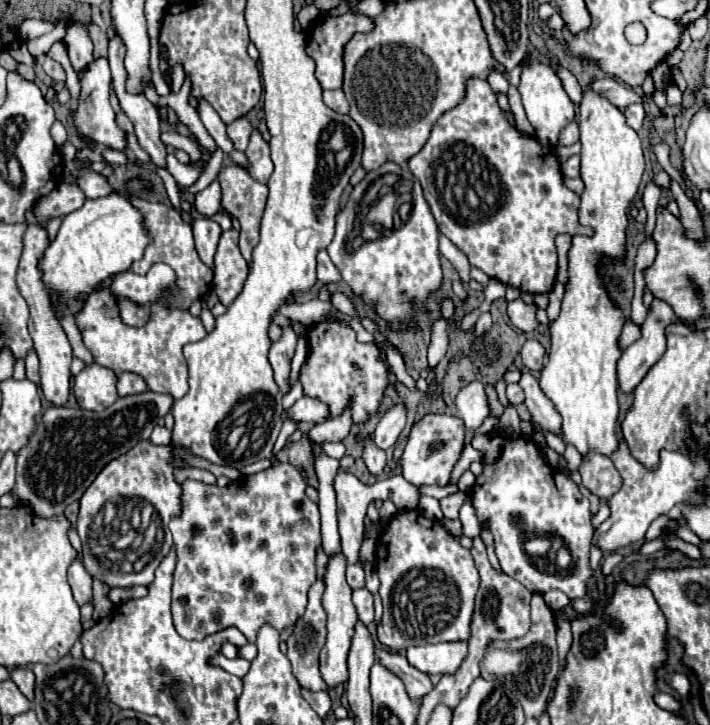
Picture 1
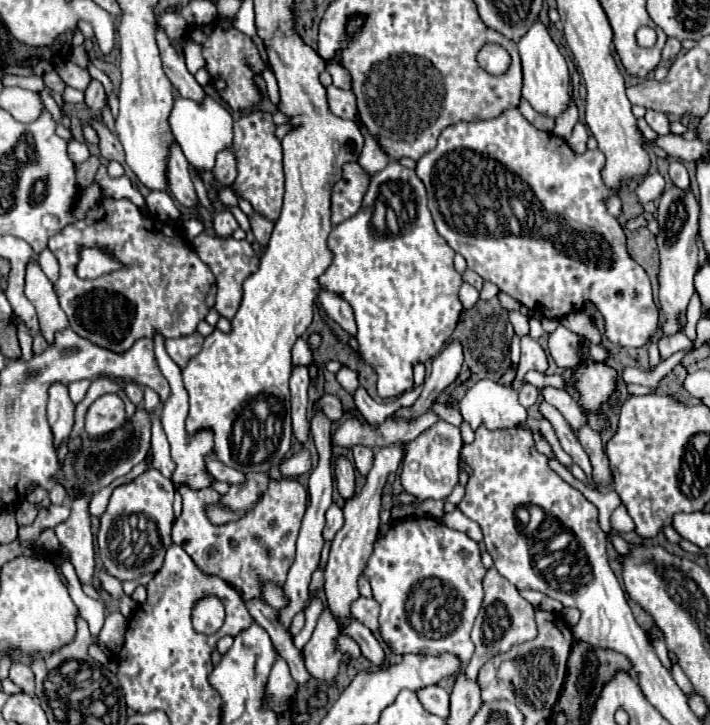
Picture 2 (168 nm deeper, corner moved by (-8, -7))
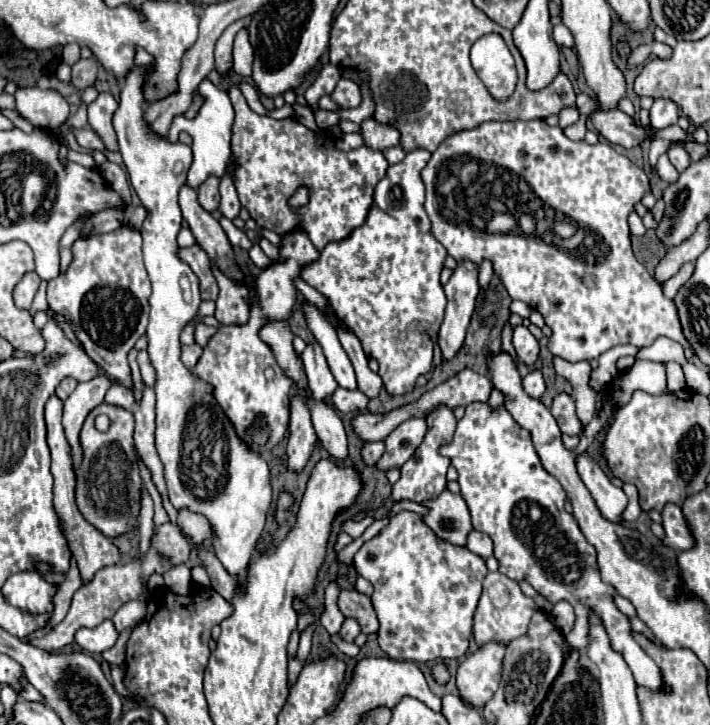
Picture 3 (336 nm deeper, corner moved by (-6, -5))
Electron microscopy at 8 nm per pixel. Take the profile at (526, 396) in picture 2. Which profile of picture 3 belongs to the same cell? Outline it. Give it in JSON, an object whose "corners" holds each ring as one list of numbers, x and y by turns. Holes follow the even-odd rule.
{"corners":[[539,368,531,370,525,378,523,378,523,388,529,392,529,396,533,398,539,398,543,392,545,392,545,380,543,380,543,374]]}

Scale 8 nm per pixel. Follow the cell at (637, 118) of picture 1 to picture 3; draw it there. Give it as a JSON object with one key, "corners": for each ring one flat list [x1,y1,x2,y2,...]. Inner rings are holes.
{"corners":[[657,98,651,106,651,124,655,128,667,128,677,124,679,120,679,106,669,98]]}

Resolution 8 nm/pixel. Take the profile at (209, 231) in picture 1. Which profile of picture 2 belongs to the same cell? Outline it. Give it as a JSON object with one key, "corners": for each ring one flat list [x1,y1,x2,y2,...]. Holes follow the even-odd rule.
{"corners":[[225,210,225,212,215,214,215,218,213,218,213,230,215,230,215,234,217,234,219,238,229,238,237,228,239,228,239,224,237,224,237,220,233,218,231,212]]}

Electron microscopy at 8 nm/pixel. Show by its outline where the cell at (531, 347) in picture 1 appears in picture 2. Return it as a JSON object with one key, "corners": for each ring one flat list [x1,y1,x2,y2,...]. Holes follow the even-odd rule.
{"corners":[[523,336,521,338,521,364,517,372,529,372,529,370,537,370,537,372,545,372,549,366,547,362,547,354,545,350,539,346,537,340,533,340,531,336]]}

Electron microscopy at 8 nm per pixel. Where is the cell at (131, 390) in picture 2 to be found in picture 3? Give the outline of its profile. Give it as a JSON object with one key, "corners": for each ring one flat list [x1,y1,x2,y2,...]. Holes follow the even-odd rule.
{"corners":[[113,384,113,386,109,388,109,392,105,394,105,402,111,404,111,406,121,406,121,408,125,408,125,410,131,410,133,404,135,404,135,396,133,396,133,392,129,392,127,388,121,388,121,386]]}

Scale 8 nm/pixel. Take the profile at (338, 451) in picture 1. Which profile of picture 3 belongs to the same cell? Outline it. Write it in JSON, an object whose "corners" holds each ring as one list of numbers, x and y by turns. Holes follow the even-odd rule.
{"corners":[[317,342,307,344,301,358,305,364,305,372,309,378,309,390,311,390,313,398,327,398,329,394,333,394,337,388,337,382,333,380,333,374,329,372,321,346]]}

